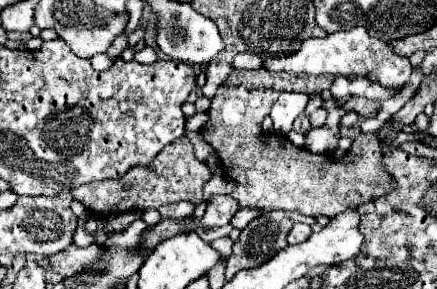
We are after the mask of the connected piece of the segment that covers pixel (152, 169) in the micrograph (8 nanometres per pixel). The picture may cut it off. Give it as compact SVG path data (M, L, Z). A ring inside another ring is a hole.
M186 136L178 138L178 142L172 142L150 162L150 166L136 166L134 170L128 170L120 180L106 180L106 182L90 182L82 184L72 192L76 200L84 204L84 208L90 214L100 214L100 216L110 216L110 214L120 214L128 212L132 208L146 210L146 208L158 208L162 204L172 204L178 200L188 200L192 204L201 204L203 198L203 186L210 180L210 170L204 162L200 162L194 156L192 144Z

